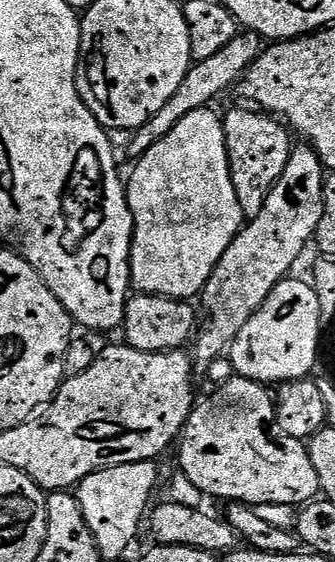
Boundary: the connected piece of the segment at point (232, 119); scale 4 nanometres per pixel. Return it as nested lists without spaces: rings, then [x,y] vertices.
[[[245,107],[234,108],[230,113],[225,113],[222,125],[228,146],[232,186],[236,186],[236,198],[240,198],[243,217],[251,218],[260,214],[269,192],[276,186],[285,166],[288,165],[292,132],[281,119],[265,111]]]

